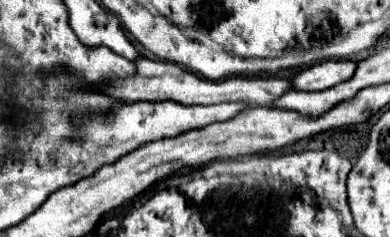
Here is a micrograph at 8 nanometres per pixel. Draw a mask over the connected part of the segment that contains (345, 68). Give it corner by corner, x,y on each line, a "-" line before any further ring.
328,60
314,64
292,78
296,90
326,90
332,88
356,72
356,62
352,60

